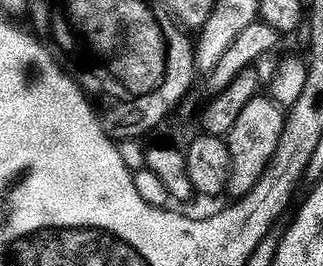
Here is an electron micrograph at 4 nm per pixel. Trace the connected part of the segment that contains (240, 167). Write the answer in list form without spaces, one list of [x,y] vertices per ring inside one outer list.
[[[258,94],[253,100],[246,102],[246,110],[238,114],[238,122],[234,122],[226,137],[230,150],[230,178],[227,191],[229,197],[246,196],[258,186],[266,166],[270,166],[274,158],[274,150],[278,150],[278,142],[282,142],[285,119],[285,109],[281,108],[271,95]]]

